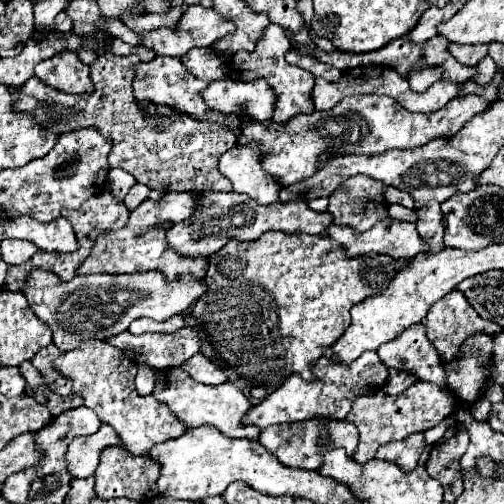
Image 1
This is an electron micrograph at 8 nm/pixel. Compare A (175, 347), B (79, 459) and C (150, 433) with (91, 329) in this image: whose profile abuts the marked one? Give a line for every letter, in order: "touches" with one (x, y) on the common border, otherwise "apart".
A: touches (116, 334)
B: apart
C: touches (85, 341)

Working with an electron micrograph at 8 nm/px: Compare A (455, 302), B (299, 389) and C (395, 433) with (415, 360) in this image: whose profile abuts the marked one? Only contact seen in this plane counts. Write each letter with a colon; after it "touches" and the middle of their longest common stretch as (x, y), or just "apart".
A: touches (432, 342)
B: touches (381, 361)
C: touches (434, 382)

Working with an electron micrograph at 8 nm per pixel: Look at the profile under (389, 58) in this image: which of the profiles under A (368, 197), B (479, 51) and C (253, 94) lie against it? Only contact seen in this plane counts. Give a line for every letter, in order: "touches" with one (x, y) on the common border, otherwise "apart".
A: apart
B: touches (456, 59)
C: apart

